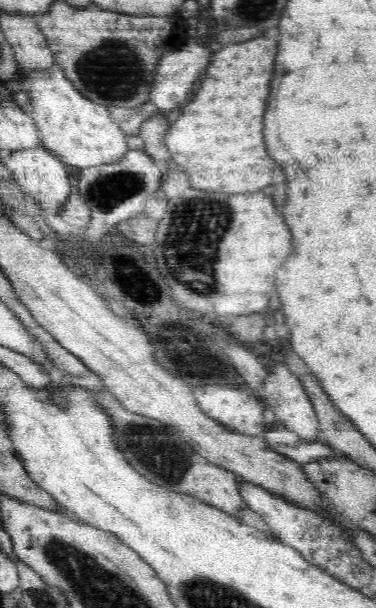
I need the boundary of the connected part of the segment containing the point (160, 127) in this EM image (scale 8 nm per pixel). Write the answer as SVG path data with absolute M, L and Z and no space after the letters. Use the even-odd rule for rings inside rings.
M157 113L151 118L143 121L140 136L147 154L155 162L168 162L171 155L165 146L165 135L169 131L170 123L163 117L162 113Z

